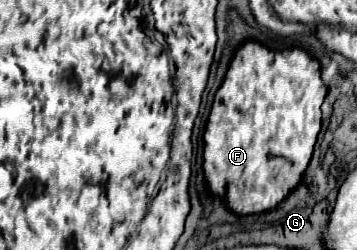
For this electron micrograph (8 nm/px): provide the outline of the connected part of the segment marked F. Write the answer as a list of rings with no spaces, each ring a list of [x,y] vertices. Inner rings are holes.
[[[243,41],[229,63],[223,85],[215,93],[215,101],[205,125],[205,179],[213,195],[225,199],[227,207],[237,215],[261,213],[279,205],[303,179],[311,161],[311,153],[321,129],[321,103],[327,85],[321,79],[321,65],[303,49],[271,51],[257,41]]]

